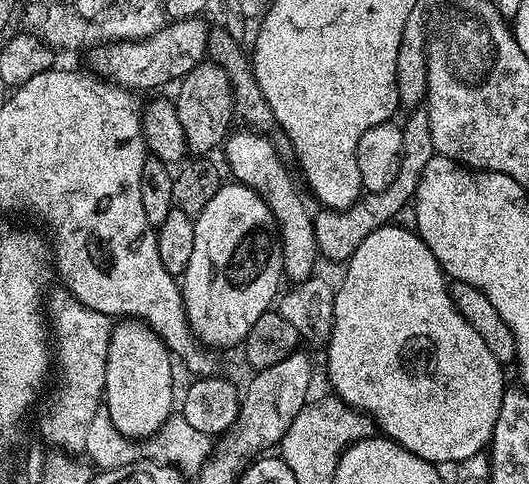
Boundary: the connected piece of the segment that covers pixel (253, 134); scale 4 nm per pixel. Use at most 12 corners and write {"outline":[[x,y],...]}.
{"outline":[[259,131],[226,138],[238,184],[269,207],[283,265],[316,250],[315,223],[275,145]]}

